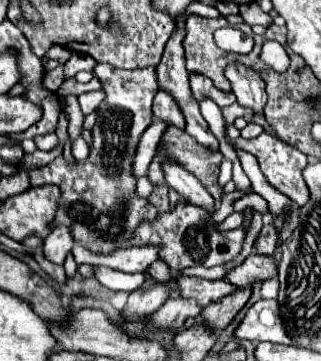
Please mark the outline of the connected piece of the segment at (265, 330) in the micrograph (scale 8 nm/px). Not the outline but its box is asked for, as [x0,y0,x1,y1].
[234,299,296,345]

